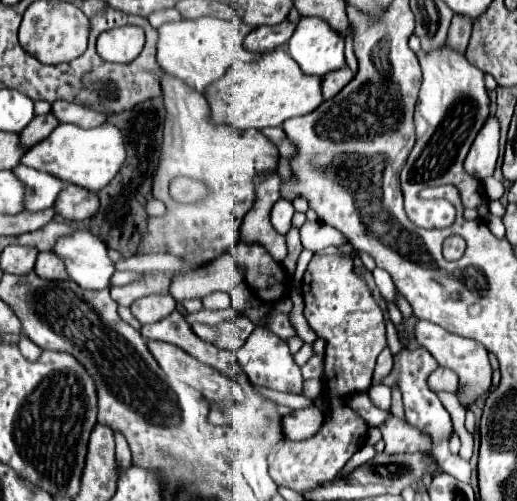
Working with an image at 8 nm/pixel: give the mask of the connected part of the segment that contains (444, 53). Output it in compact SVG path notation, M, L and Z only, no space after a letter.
M443 44L443 48L437 48L435 52L421 52L419 56L419 64L423 70L423 84L421 84L421 92L419 92L419 100L417 100L417 108L415 108L415 126L417 126L417 144L411 150L407 164L401 172L401 188L405 194L405 210L407 216L413 220L413 196L417 196L425 186L435 186L435 184L453 184L459 190L461 202L465 208L477 208L479 204L487 204L487 194L481 186L479 180L475 180L473 176L467 176L467 172L463 170L463 160L475 140L475 136L479 134L479 130L483 128L491 108L491 100L485 88L485 72L471 66L471 62L465 58L463 52L453 50L449 44Z

